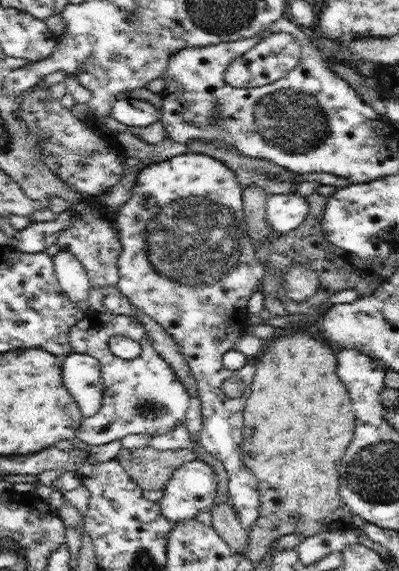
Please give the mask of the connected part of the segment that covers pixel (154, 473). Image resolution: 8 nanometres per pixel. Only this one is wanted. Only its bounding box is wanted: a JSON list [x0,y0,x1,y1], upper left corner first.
[115,444,196,491]

